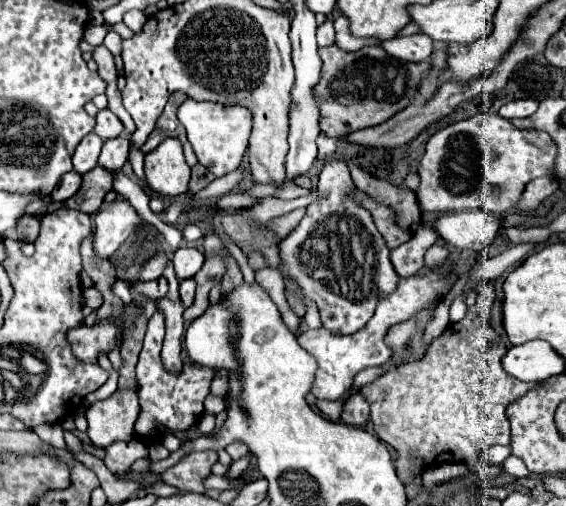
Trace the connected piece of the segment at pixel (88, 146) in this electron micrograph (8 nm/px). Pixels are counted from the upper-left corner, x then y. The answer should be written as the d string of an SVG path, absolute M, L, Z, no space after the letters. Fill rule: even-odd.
M93 132L87 134L79 142L79 146L77 146L75 154L73 154L73 168L75 168L75 172L85 174L85 172L93 170L97 166L97 158L99 158L101 146L103 146L103 138L99 138Z

